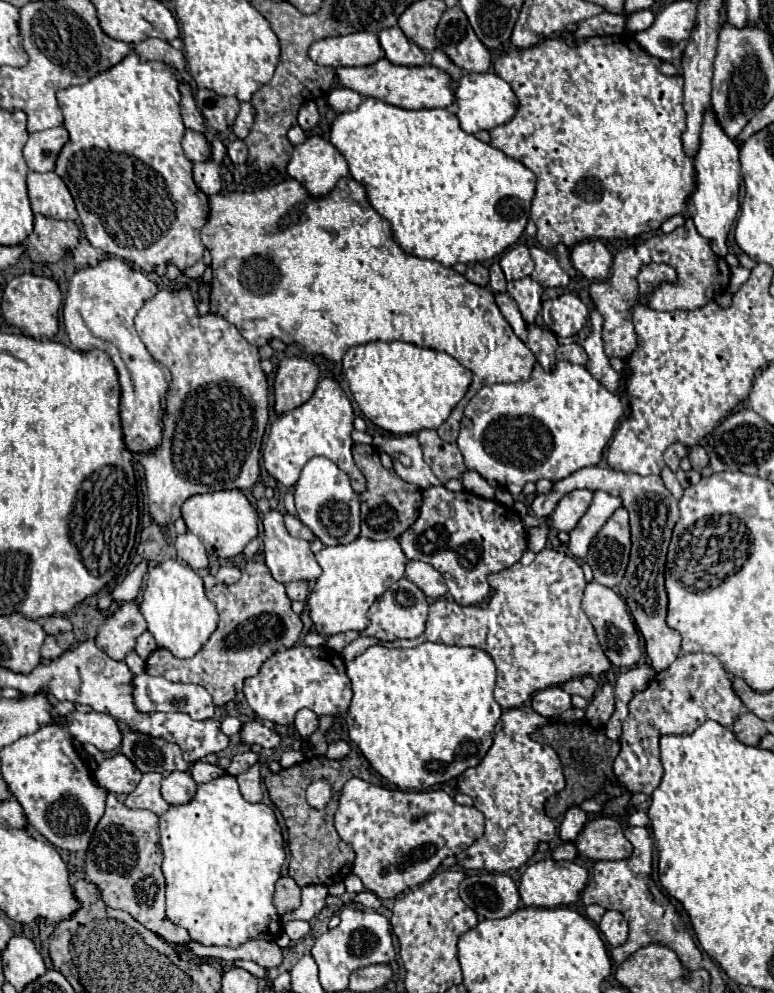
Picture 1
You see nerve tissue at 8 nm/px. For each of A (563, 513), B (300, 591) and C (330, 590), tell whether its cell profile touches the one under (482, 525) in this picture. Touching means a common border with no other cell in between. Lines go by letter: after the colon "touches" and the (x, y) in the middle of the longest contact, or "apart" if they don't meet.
A: apart
B: apart
C: touches (402, 549)

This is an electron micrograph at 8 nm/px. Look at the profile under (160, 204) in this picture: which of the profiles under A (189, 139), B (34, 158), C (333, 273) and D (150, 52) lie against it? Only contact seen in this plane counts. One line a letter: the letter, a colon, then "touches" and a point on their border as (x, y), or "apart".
A: touches (183, 149)
B: touches (62, 146)
C: touches (205, 223)
D: touches (153, 60)

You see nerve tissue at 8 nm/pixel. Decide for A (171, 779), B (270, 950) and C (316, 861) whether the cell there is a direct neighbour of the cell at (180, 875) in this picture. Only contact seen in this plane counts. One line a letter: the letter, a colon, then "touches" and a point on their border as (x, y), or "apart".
A: touches (189, 801)
B: touches (232, 947)
C: touches (275, 810)

